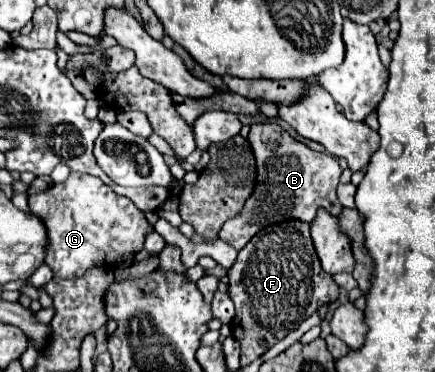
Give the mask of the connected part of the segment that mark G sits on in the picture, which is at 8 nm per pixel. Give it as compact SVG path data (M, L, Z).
M71 173L67 181L57 183L57 185L53 185L51 189L47 189L43 193L29 195L29 209L31 209L31 213L39 215L43 219L45 227L47 227L49 247L47 247L45 263L53 269L53 275L61 277L61 279L77 279L87 269L91 269L95 265L115 265L117 257L121 257L125 253L141 251L145 235L153 229L147 223L143 211L139 211L133 205L133 201L113 193L97 177L85 175L85 173Z

